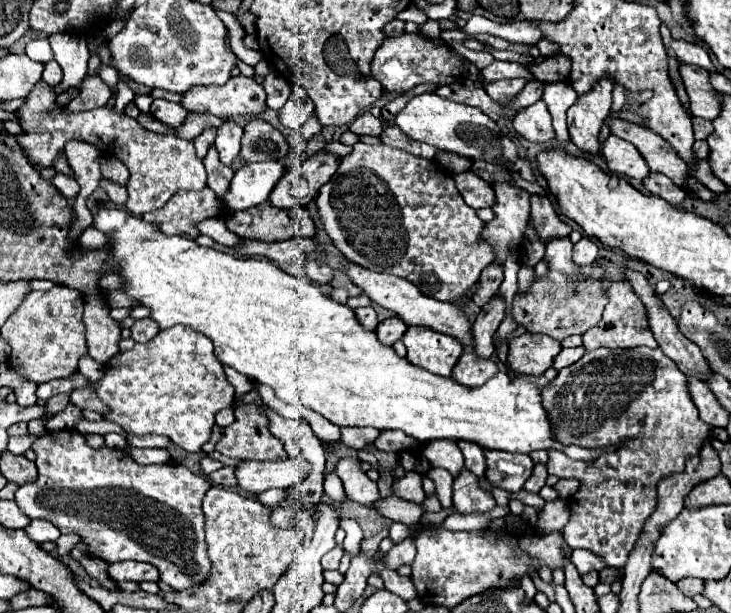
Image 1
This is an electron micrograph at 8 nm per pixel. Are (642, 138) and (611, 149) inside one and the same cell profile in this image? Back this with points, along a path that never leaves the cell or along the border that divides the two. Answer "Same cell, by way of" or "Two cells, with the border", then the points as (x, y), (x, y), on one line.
Two cells, with the border (611, 132), (635, 145), (636, 149), (640, 151), (642, 157), (646, 160), (650, 171)

